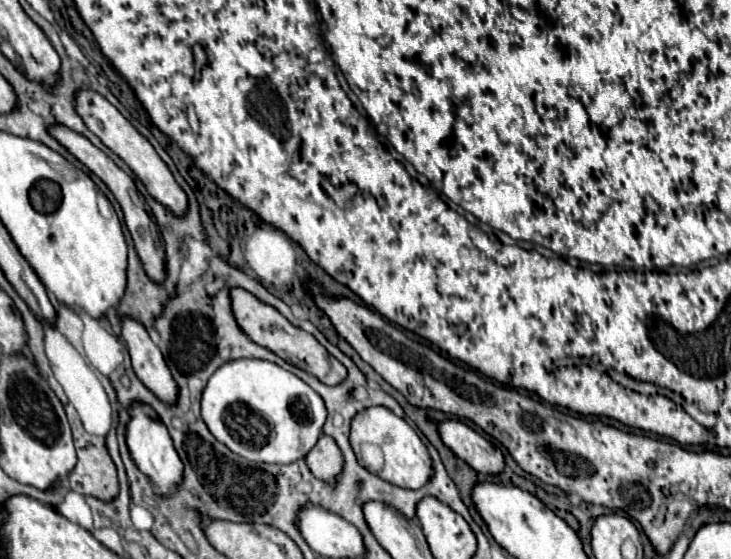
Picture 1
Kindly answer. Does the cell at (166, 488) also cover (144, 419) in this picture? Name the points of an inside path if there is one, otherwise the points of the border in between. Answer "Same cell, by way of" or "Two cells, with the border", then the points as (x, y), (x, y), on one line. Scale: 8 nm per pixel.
Same cell, by way of (162, 467)

